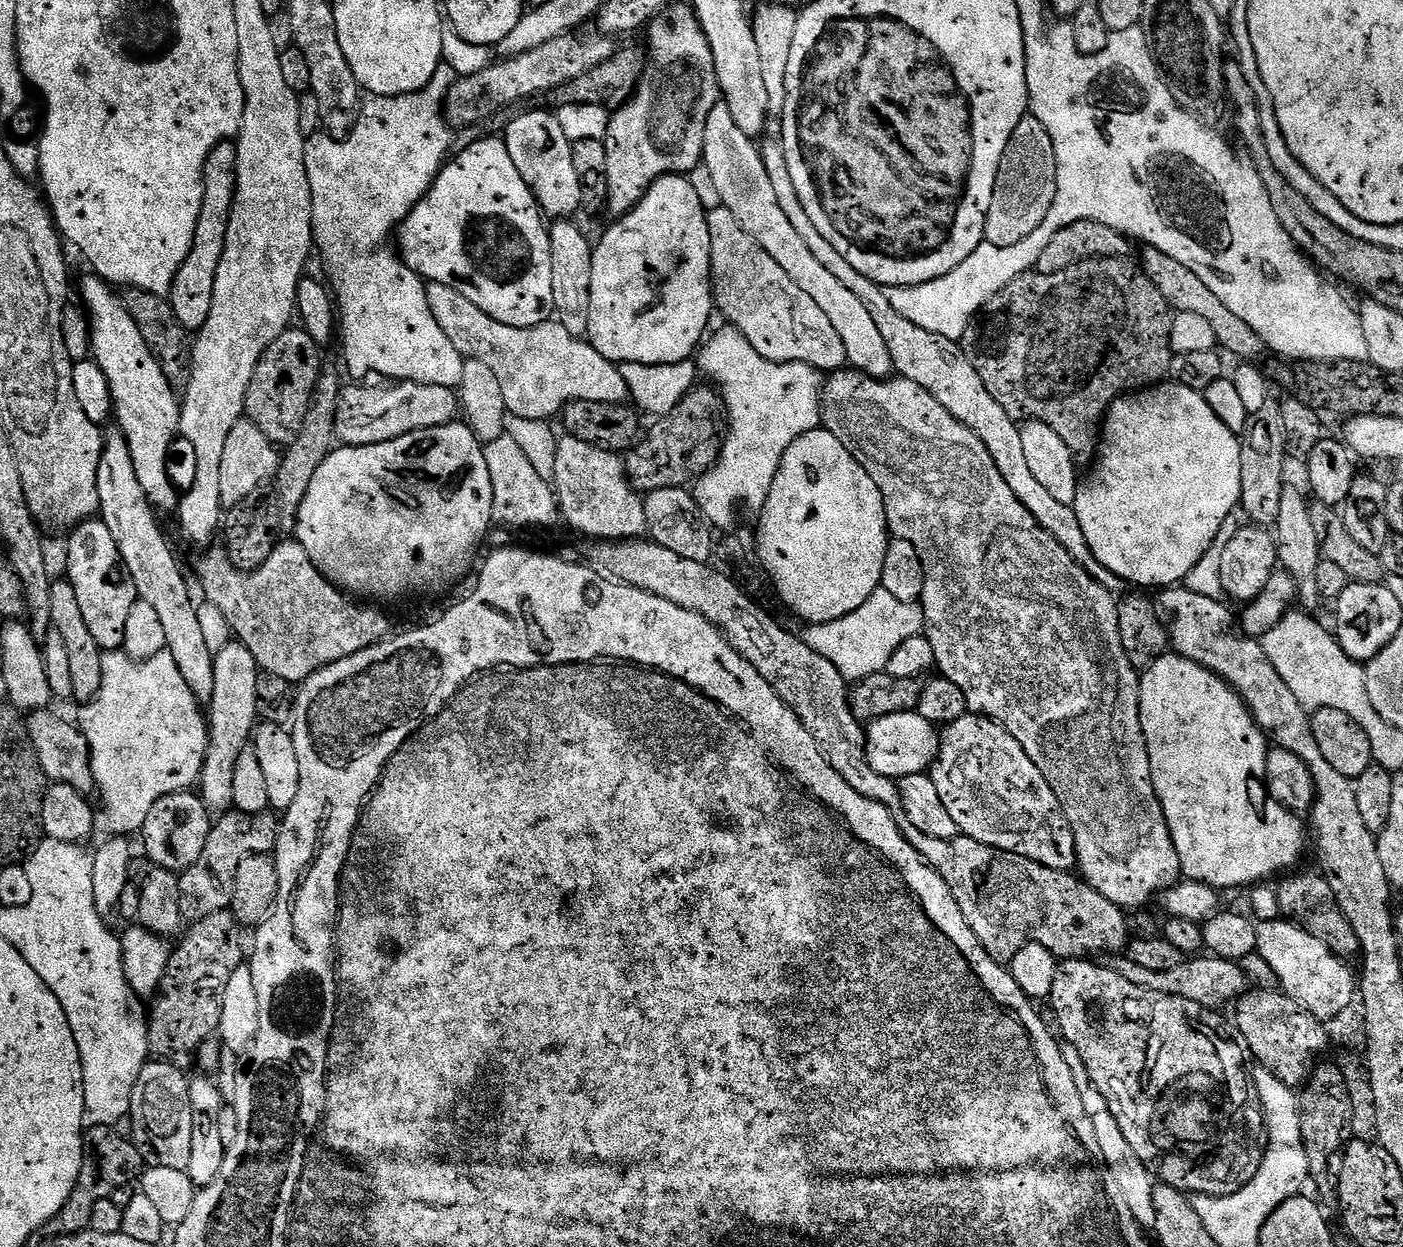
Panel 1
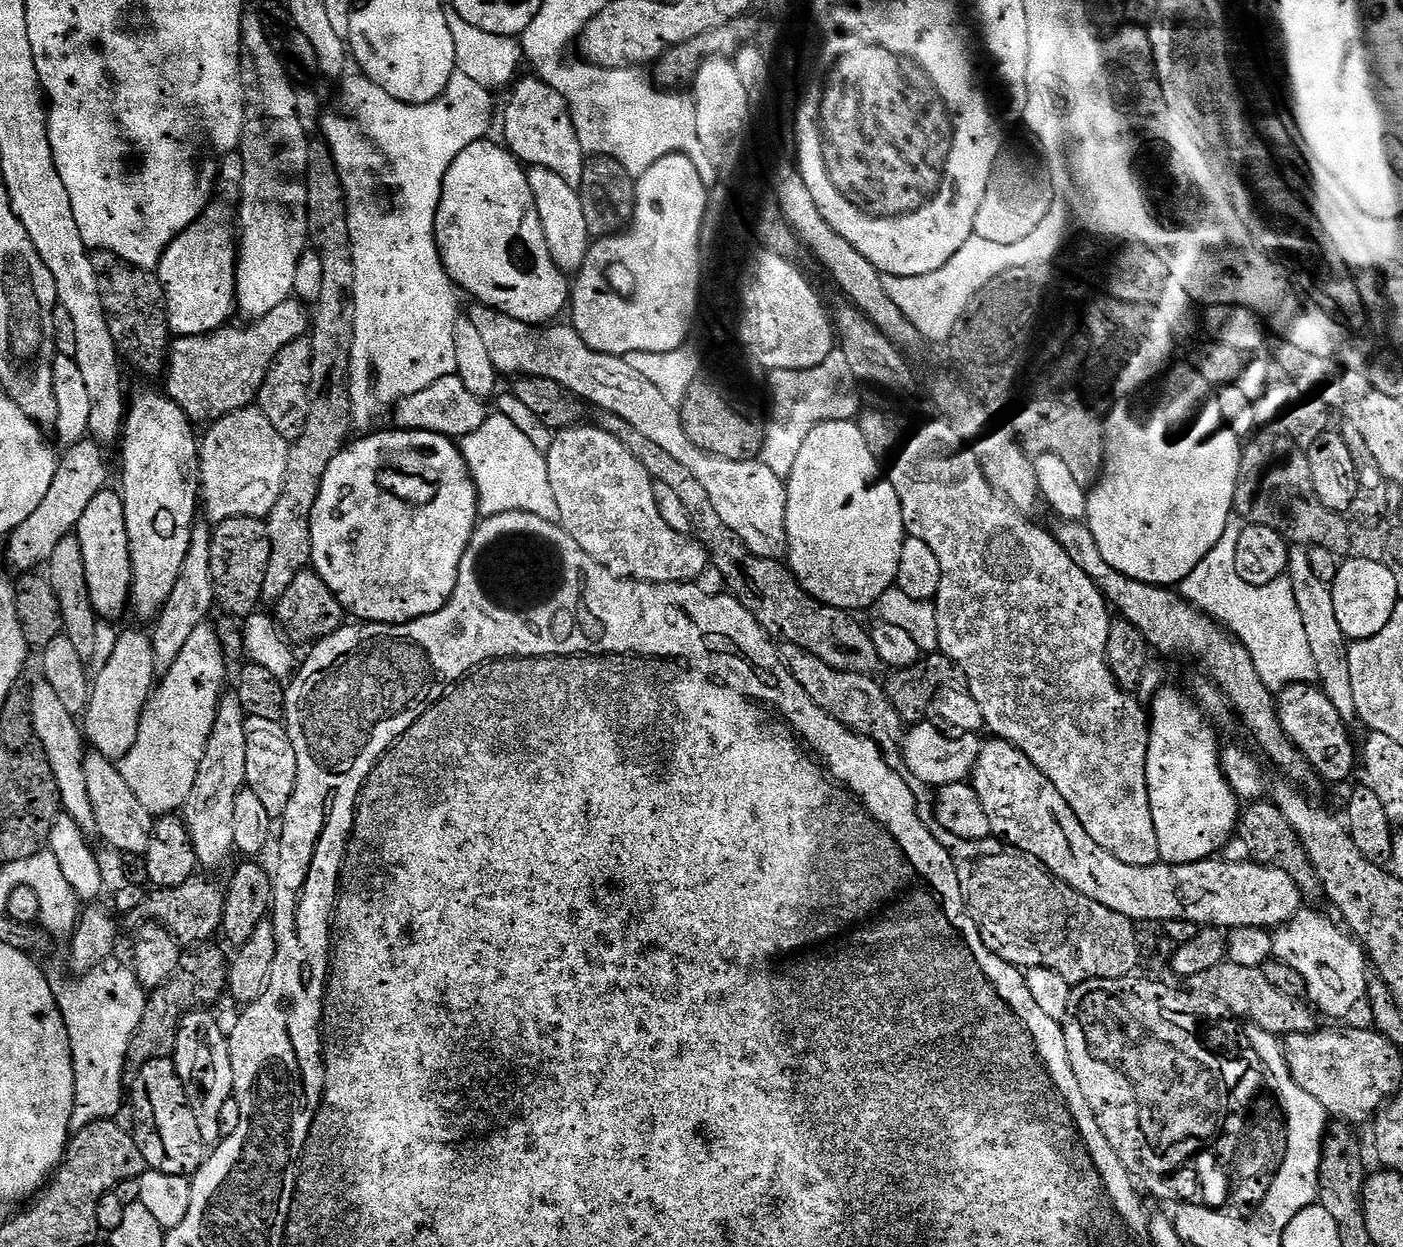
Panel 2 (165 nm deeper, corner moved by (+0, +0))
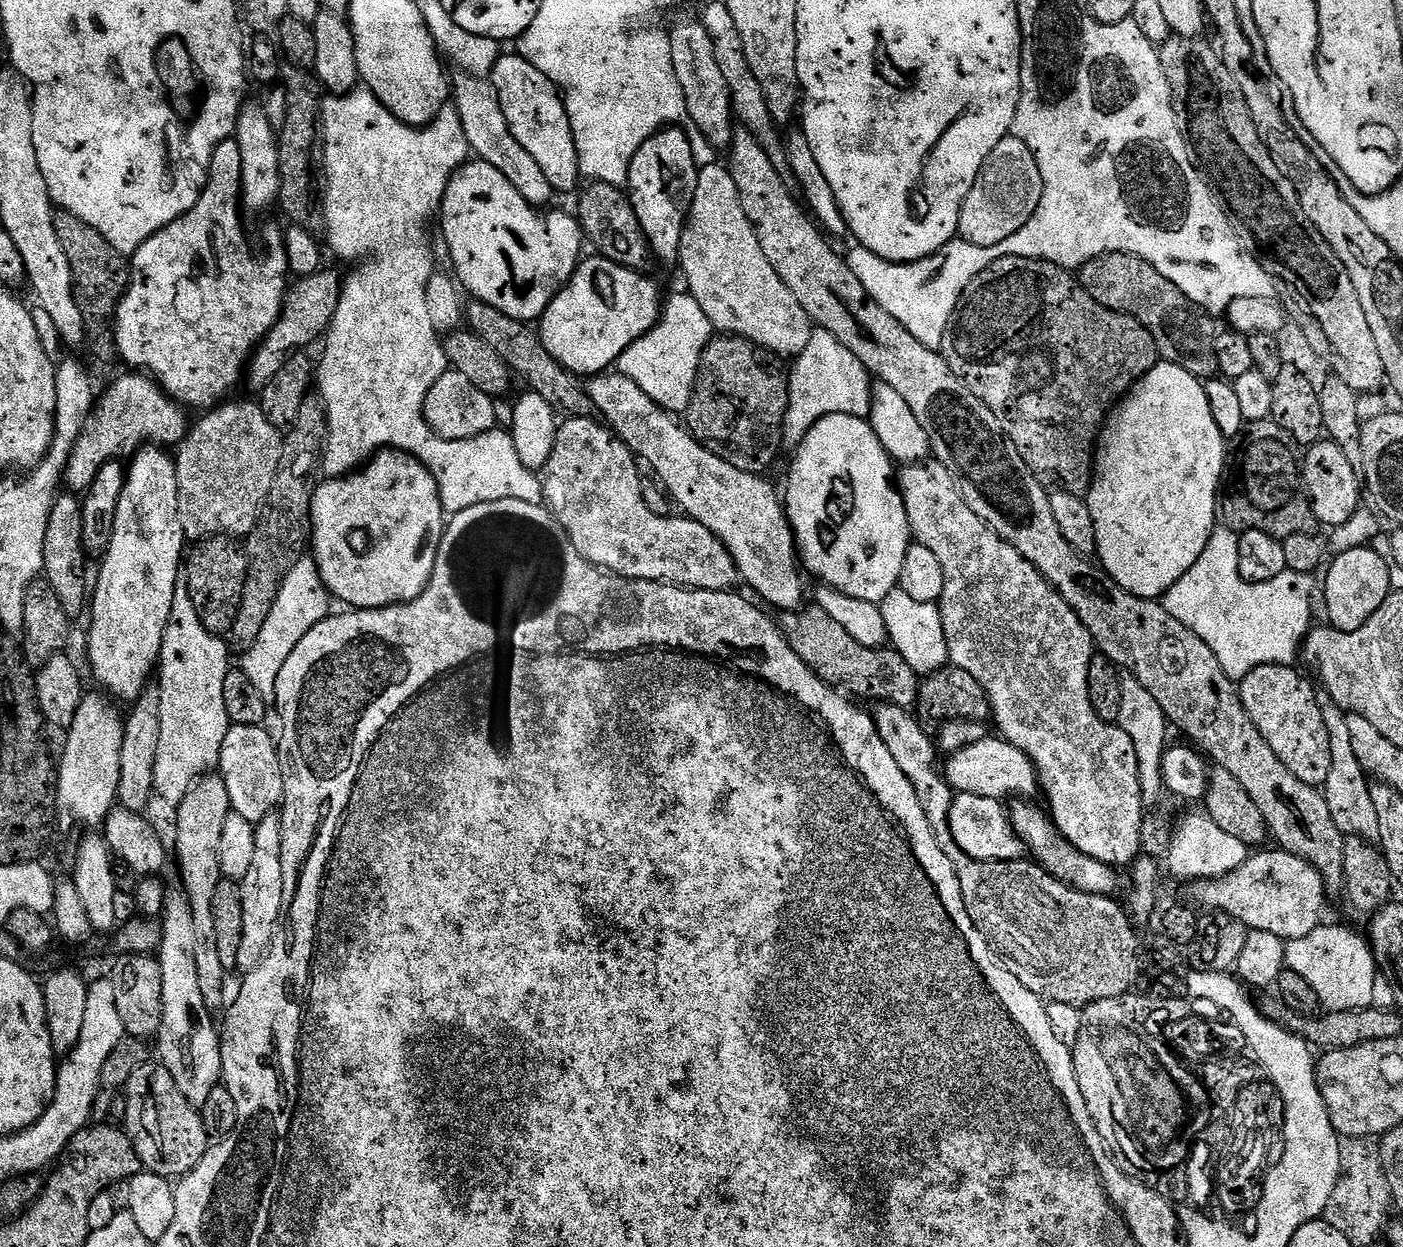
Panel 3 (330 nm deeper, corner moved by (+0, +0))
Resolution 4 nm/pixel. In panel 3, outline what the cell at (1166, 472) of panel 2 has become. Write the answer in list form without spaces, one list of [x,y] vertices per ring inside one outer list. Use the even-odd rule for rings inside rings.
[[[1161,362],[1156,364],[1148,371],[1141,380],[1136,383],[1131,392],[1116,405],[1108,414],[1108,419],[1104,421],[1104,427],[1100,433],[1098,447],[1094,453],[1094,479],[1087,489],[1086,501],[1093,514],[1094,524],[1097,528],[1096,547],[1099,563],[1130,594],[1138,598],[1147,600],[1160,600],[1164,593],[1198,562],[1200,555],[1206,550],[1210,542],[1212,532],[1218,527],[1218,501],[1222,496],[1222,484],[1220,479],[1226,476],[1226,460],[1224,464],[1224,444],[1226,437],[1218,426],[1214,418],[1214,410],[1210,408],[1210,398],[1208,397],[1207,387],[1202,383],[1201,377],[1190,374],[1182,366],[1171,362]]]

